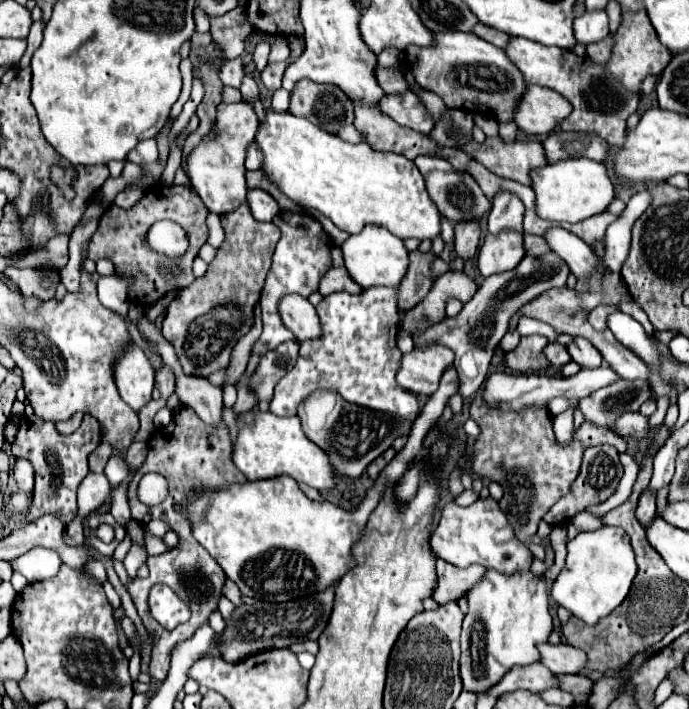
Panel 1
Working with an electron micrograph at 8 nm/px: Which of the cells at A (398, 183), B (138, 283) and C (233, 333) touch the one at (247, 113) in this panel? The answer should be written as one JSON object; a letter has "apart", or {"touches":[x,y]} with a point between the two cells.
{"A":{"touches":[255,132]},"B":{"touches":[200,198]},"C":{"touches":[232,210]}}

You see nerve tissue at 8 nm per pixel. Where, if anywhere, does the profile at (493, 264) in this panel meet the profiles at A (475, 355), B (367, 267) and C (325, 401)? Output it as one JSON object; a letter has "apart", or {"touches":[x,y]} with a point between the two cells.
{"A":{"touches":[506,270]},"B":"apart","C":"apart"}

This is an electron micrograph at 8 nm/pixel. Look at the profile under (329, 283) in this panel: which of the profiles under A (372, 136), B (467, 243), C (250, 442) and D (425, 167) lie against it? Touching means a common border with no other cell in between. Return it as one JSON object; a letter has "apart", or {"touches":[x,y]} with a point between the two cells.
{"A":"apart","B":"apart","C":"apart","D":"apart"}

